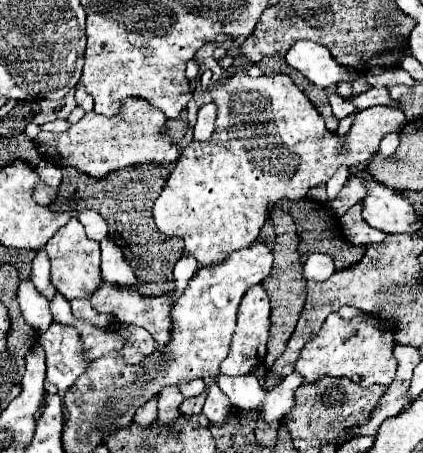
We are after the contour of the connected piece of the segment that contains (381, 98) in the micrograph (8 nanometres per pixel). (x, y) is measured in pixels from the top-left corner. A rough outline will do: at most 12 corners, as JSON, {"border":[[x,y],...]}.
{"border":[[373,87],[367,93],[351,97],[357,109],[389,105],[403,111],[391,101],[387,87]]}

